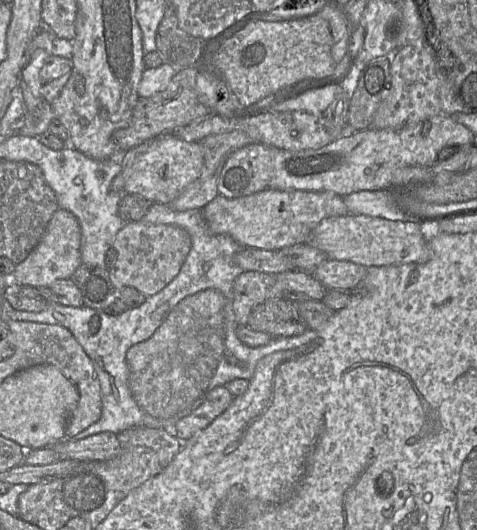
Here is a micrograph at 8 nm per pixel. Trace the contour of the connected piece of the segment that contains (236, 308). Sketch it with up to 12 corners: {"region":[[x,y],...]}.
{"region":[[244,271],[234,281],[233,311],[246,325],[254,307],[278,298],[276,274]]}

